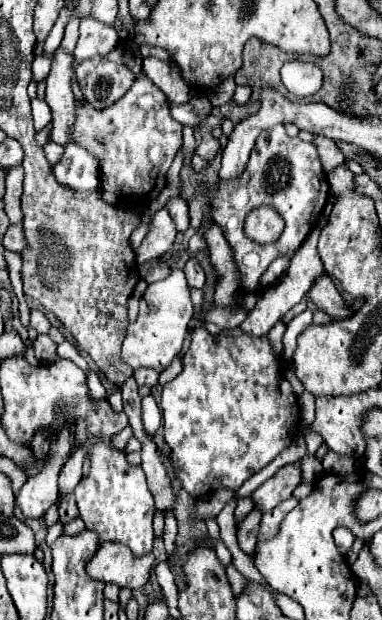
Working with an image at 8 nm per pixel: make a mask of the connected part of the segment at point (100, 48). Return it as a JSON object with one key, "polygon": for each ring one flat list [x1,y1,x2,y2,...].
{"polygon":[[84,16,80,18,80,38,76,42,76,50,74,50,74,74,72,78,72,91,74,98,83,101,84,96,79,87,75,69,78,62,92,58,92,56,100,56,100,54,108,54,110,50,119,42,119,36,112,26,98,22,92,16]]}

